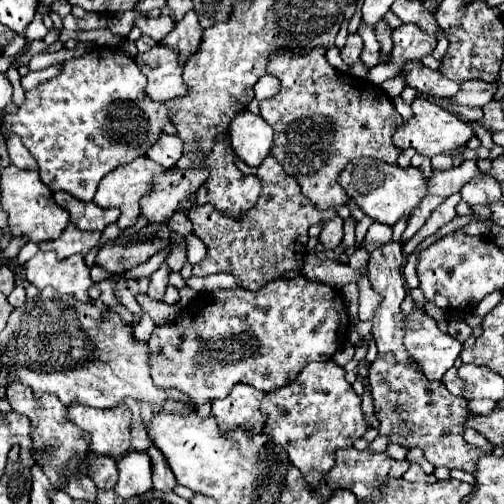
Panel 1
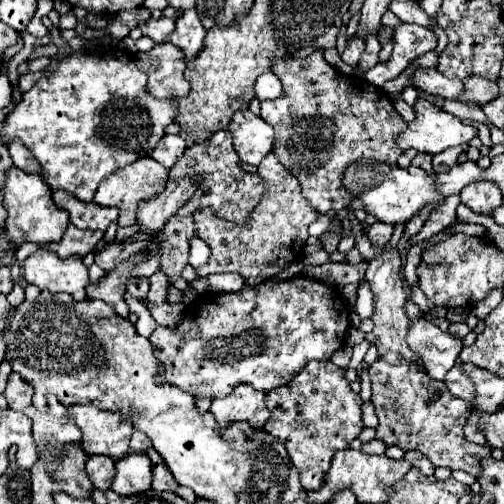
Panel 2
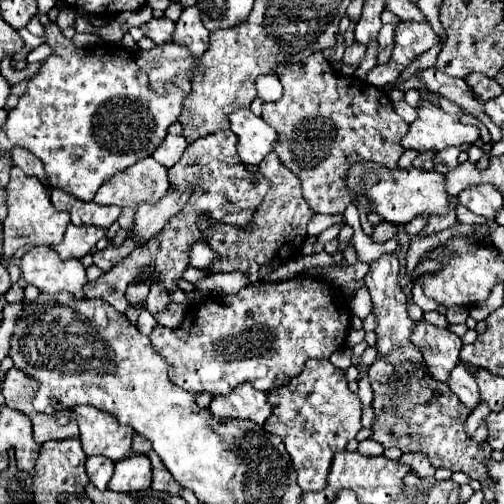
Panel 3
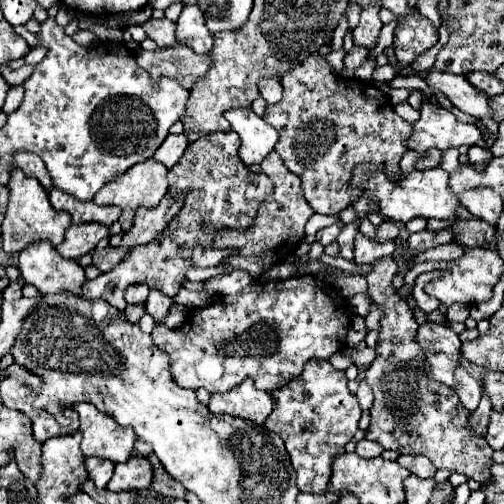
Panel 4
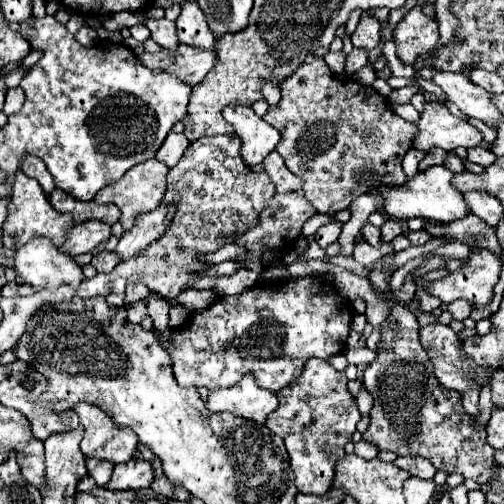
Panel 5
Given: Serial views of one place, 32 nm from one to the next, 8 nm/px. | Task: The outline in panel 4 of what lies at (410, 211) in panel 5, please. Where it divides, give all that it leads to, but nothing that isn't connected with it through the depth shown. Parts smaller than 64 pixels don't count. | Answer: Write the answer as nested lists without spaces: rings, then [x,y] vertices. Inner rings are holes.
[[[358,164],[352,170],[352,186],[360,188],[366,196],[374,198],[378,212],[382,212],[382,216],[386,220],[394,220],[394,222],[402,222],[406,224],[408,220],[416,218],[416,216],[424,216],[424,218],[450,218],[450,216],[458,216],[460,210],[460,200],[454,192],[450,192],[448,188],[448,172],[440,170],[440,168],[432,168],[432,170],[412,170],[412,172],[402,172],[402,178],[398,182],[390,180],[386,172],[380,172],[374,164]]]

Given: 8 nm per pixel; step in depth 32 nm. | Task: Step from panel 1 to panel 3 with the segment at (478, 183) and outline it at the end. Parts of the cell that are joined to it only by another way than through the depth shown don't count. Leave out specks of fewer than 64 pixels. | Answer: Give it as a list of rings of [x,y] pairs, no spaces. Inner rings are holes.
[[[478,184],[478,186],[466,188],[458,194],[458,198],[460,198],[460,204],[464,204],[468,210],[486,218],[494,218],[496,212],[502,208],[502,196],[490,184]]]

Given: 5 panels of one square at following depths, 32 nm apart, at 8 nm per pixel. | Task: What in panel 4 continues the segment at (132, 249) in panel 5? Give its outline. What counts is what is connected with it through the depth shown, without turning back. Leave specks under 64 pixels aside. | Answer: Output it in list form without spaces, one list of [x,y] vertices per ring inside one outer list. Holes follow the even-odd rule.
[[[180,194],[178,198],[164,196],[164,200],[160,200],[156,208],[138,208],[134,216],[134,226],[124,234],[120,248],[132,252],[136,246],[144,246],[152,242],[176,216],[182,202],[184,202],[184,194]]]

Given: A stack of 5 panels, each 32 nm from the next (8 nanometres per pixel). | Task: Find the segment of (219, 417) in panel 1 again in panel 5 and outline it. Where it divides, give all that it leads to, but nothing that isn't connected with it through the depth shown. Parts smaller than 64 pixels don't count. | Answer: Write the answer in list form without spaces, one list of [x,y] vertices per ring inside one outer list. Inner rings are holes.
[[[246,374],[236,386],[226,390],[212,390],[206,402],[210,412],[230,412],[246,420],[264,424],[266,416],[278,406],[278,398],[256,386],[254,376]]]

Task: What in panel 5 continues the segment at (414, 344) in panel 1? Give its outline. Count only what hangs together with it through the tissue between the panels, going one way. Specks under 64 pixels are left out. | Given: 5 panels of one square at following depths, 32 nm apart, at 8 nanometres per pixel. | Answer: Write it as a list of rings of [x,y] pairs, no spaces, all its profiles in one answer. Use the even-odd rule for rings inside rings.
[[[428,324],[420,328],[420,344],[428,352],[434,366],[434,376],[446,388],[464,392],[470,388],[470,380],[476,380],[470,370],[470,362],[462,352],[462,342],[456,332],[444,324]]]

